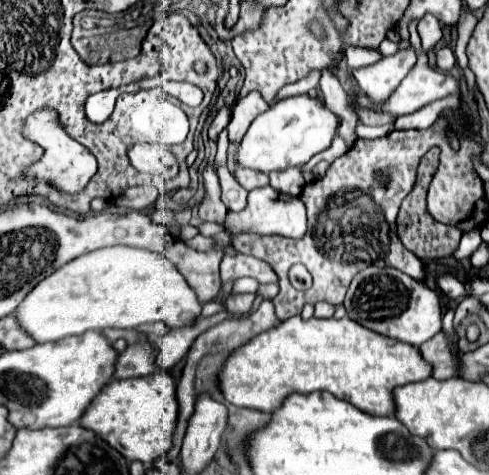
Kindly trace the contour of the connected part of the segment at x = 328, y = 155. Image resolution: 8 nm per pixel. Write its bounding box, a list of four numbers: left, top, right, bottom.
[303,135,348,171]

